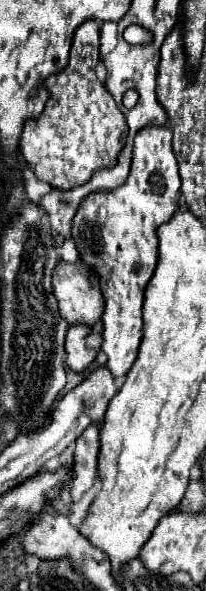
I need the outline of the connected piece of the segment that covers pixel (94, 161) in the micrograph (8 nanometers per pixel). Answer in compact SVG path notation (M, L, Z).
M94 19L84 21L76 29L68 67L44 81L44 87L50 91L46 107L40 117L24 123L20 135L24 161L40 181L50 183L54 189L72 189L86 183L96 169L112 167L128 135L128 125L112 93L108 93L94 73L100 59L98 39L100 25Z

